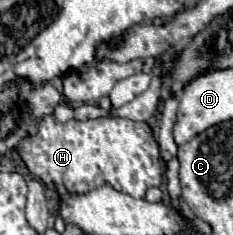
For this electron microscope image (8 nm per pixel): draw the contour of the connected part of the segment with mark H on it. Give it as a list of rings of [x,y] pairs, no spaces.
[[[46,115],[40,121],[40,133],[20,143],[20,155],[30,173],[46,185],[62,183],[70,193],[88,193],[100,185],[110,185],[132,197],[144,197],[150,187],[162,183],[160,149],[152,135],[150,125],[144,121],[100,117],[58,123],[52,115]]]

